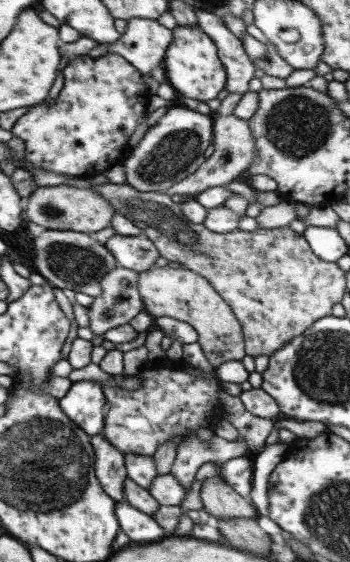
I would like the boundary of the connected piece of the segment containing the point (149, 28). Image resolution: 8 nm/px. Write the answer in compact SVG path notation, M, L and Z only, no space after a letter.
M134 18L127 21L127 31L120 35L115 43L109 45L111 49L101 45L97 49L91 49L87 55L99 58L107 54L107 52L111 52L111 54L123 57L129 64L139 70L142 75L146 75L150 74L156 67L163 66L164 58L169 45L171 45L171 41L173 41L173 36L174 34L171 29L163 27L156 20Z

